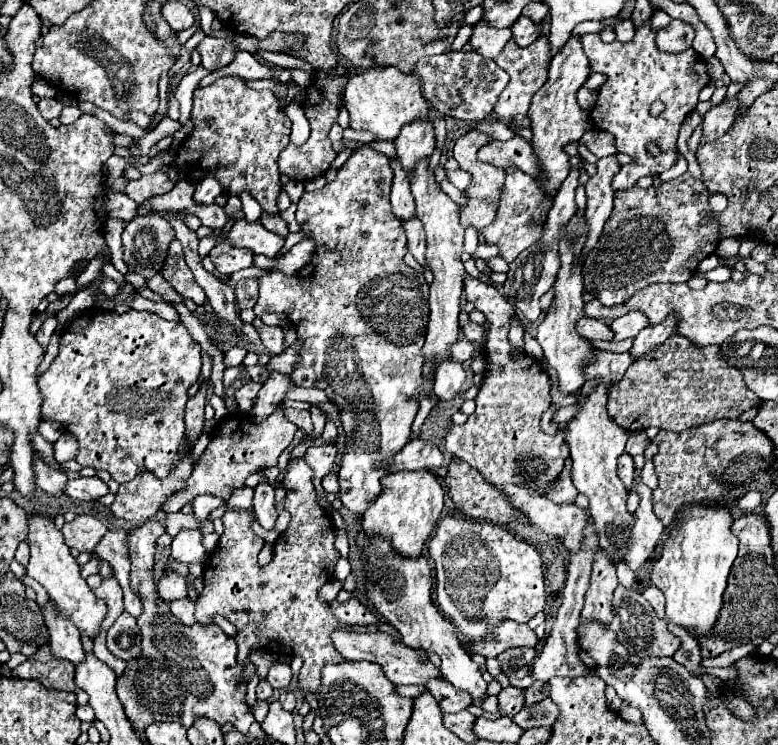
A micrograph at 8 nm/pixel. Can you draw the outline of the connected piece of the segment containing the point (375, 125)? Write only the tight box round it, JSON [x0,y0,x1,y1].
[343,66,429,140]

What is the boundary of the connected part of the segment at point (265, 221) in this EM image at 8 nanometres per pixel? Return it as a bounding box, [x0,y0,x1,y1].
[261,212,287,236]

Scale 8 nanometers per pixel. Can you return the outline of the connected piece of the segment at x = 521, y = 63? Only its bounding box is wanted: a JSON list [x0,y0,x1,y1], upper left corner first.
[495,36,549,126]

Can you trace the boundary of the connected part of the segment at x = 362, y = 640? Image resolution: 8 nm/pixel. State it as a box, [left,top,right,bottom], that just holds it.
[331,630,441,684]

